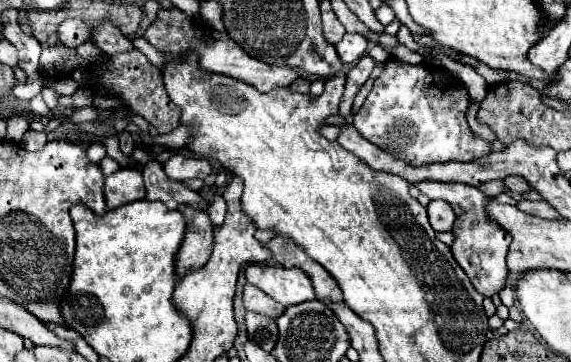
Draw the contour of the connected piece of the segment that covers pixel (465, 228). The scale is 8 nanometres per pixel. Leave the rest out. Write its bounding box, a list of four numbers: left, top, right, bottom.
[416,180,512,296]

